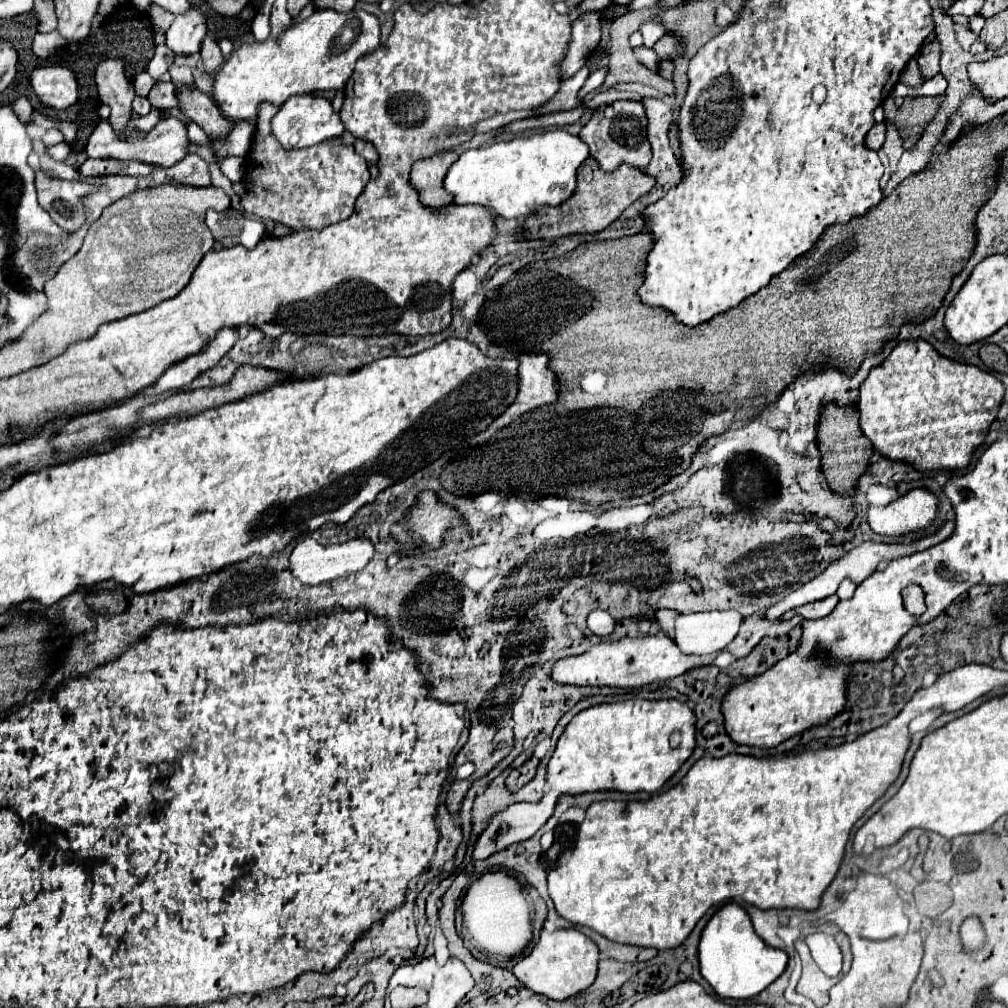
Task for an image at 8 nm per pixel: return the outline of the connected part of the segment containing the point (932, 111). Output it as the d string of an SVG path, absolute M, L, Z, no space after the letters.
M906 96L900 110L894 110L890 118L898 124L902 136L904 136L904 150L910 150L918 144L922 138L922 132L926 130L928 122L936 116L940 110L940 98L934 96Z

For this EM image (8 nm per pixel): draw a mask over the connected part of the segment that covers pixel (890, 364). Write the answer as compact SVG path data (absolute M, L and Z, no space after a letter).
M908 340L898 344L890 356L882 364L874 366L862 382L858 400L860 428L864 436L872 440L874 448L890 460L910 462L918 470L960 470L968 466L974 448L982 444L984 434L996 420L1002 396L1004 384L990 372L940 356L926 340Z

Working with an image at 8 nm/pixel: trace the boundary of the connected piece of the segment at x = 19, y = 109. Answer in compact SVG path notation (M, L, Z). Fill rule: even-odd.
M24 96L14 102L14 110L16 110L16 114L22 118L24 124L32 122L32 106L30 106L30 102L28 102Z

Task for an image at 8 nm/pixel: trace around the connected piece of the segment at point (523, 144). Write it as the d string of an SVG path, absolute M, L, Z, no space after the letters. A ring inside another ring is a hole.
M550 130L544 134L522 136L510 142L498 142L488 148L466 150L448 170L444 178L444 190L454 198L454 204L480 204L490 206L502 218L514 218L524 222L546 204L562 204L576 188L576 170L588 158L588 146L566 130Z

